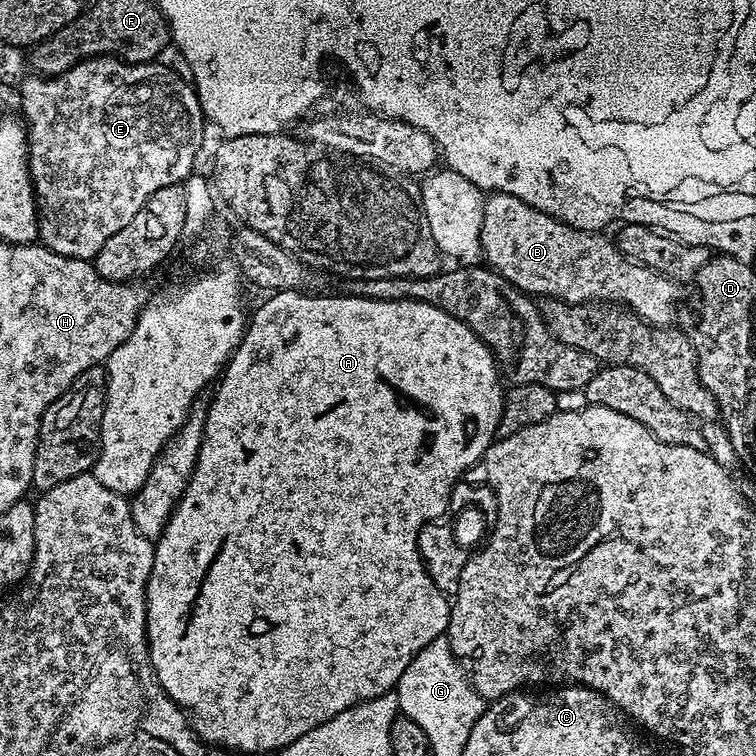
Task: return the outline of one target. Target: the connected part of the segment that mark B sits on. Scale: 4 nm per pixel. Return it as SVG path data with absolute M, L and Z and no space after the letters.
M501 192L491 193L485 199L482 214L482 250L487 267L506 278L512 285L525 294L536 298L565 300L568 304L590 304L607 302L627 306L635 316L641 316L648 324L668 326L676 316L677 281L663 276L645 264L637 264L635 260L620 253L611 239L608 240L599 231L583 232L556 220L550 214Z

